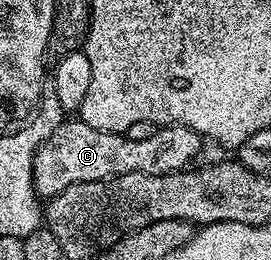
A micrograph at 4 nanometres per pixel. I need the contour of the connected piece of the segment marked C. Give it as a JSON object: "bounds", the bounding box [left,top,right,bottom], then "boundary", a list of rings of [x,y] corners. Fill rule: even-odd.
{"bounds":[33,119,203,199],"boundary":[[[79,119],[62,120],[61,125],[41,145],[33,164],[33,187],[41,199],[54,197],[75,183],[108,181],[110,177],[128,173],[164,175],[184,170],[185,165],[201,149],[203,138],[186,125],[163,125],[154,128],[150,137],[136,141],[125,133],[108,133],[87,127]]]}

